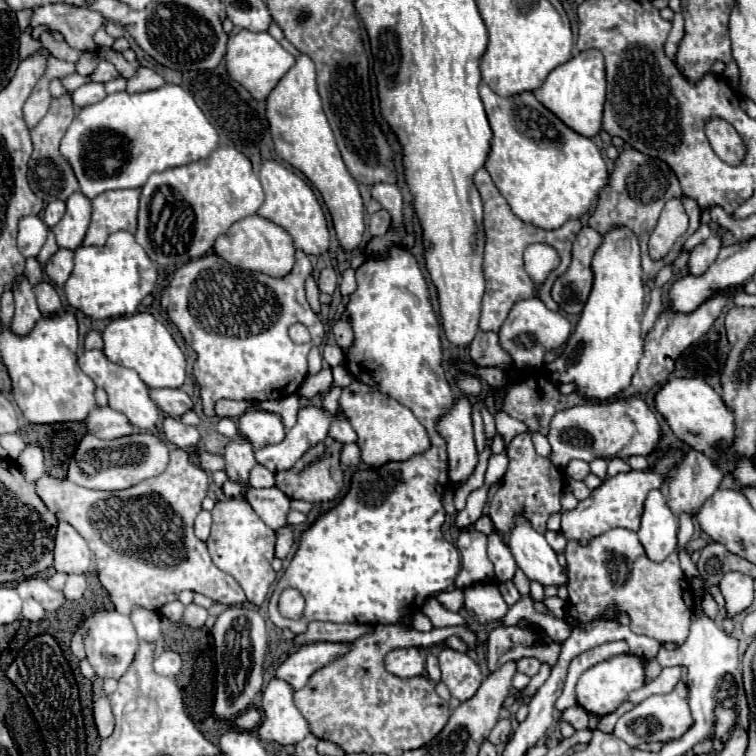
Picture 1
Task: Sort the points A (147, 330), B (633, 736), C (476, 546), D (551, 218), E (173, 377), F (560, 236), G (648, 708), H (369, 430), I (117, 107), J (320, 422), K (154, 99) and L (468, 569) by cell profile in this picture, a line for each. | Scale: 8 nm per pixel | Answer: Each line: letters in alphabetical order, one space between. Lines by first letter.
A E
B G
C L
D
F
H
I K
J

